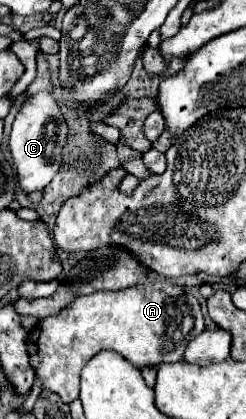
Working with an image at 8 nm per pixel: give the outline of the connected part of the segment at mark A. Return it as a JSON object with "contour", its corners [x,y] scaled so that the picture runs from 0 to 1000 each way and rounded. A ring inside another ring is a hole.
{"contour":[[[707,675],[650,680],[553,680],[488,695],[407,695],[358,709],[309,709],[293,728],[268,728],[236,752],[171,761],[114,800],[114,847],[146,905],[171,914],[171,933],[244,943],[260,962],[293,962],[325,938],[325,885],[390,842],[439,833],[488,842],[553,881],[642,876],[659,866],[715,866],[740,857],[756,823],[829,790],[829,757],[797,709],[756,699],[748,685]]]}

